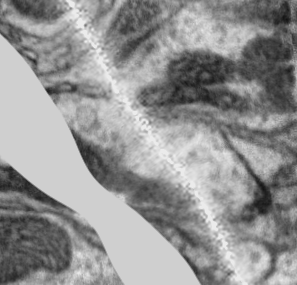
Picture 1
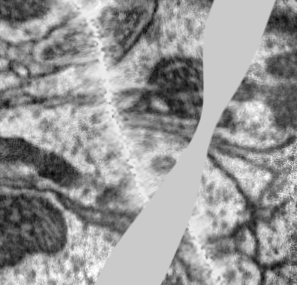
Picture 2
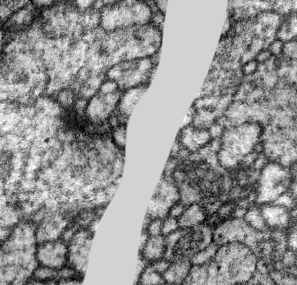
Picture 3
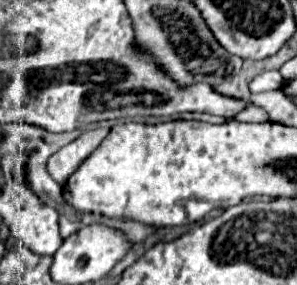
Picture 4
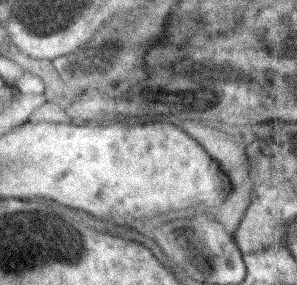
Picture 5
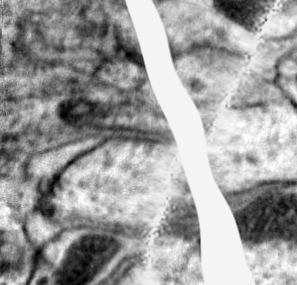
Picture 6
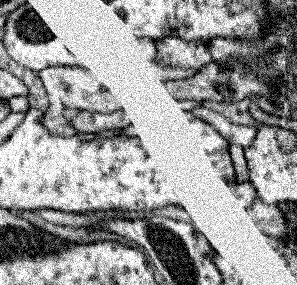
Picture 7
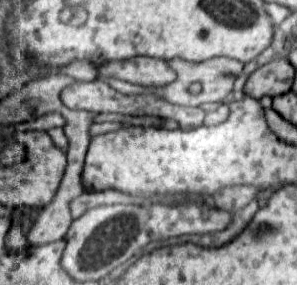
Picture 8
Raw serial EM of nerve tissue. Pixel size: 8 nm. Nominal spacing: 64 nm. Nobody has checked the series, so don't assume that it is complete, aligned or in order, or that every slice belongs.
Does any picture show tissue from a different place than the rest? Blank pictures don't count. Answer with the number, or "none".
3

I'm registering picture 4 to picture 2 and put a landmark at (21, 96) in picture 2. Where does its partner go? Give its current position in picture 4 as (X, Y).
(254, 111)

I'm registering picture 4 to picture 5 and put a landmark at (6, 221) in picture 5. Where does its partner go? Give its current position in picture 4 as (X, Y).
(290, 221)

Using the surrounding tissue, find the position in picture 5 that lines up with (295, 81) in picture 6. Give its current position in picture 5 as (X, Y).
(26, 100)

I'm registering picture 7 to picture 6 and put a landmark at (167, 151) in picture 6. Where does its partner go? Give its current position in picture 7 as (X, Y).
(100, 147)

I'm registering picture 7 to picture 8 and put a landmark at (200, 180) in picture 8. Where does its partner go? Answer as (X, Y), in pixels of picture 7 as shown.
(79, 191)

